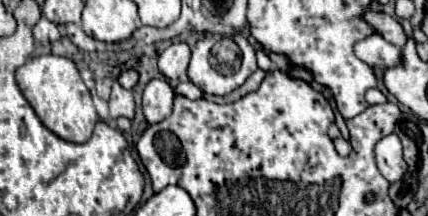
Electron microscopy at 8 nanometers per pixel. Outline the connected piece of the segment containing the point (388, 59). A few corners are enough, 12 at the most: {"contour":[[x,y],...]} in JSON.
{"contour":[[375,32],[355,44],[365,64],[395,66],[401,50]]}

